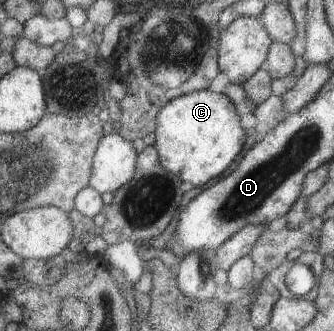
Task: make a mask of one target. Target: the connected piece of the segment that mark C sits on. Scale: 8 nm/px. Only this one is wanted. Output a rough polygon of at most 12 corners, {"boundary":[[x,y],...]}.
{"boundary":[[208,89],[155,117],[159,165],[195,188],[246,139],[233,103]]}

